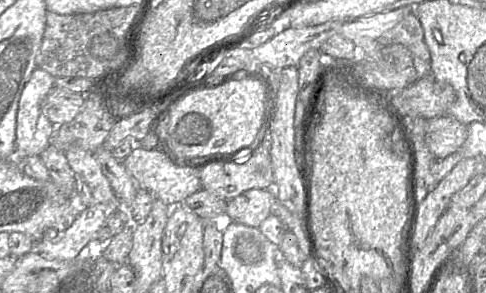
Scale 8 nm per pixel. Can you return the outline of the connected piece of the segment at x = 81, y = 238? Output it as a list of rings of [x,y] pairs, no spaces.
[[[106,202],[89,207],[81,207],[80,213],[77,215],[76,219],[73,221],[71,226],[64,232],[58,232],[56,230],[47,230],[40,241],[36,241],[33,247],[33,252],[38,253],[42,257],[49,260],[74,260],[82,254],[83,248],[92,240],[97,238],[97,232],[100,230],[106,219],[113,214],[115,211],[119,210],[121,207],[121,202]]]

